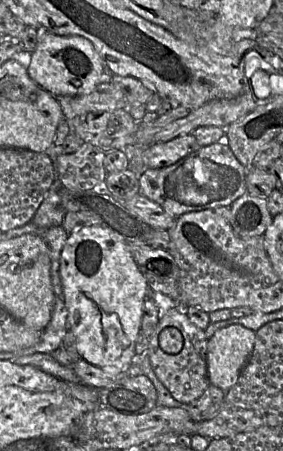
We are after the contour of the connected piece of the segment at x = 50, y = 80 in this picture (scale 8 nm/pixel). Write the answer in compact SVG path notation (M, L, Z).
M45 28L37 29L37 45L28 58L28 74L42 89L58 96L80 96L103 82L104 63L94 46L81 36L60 36Z

